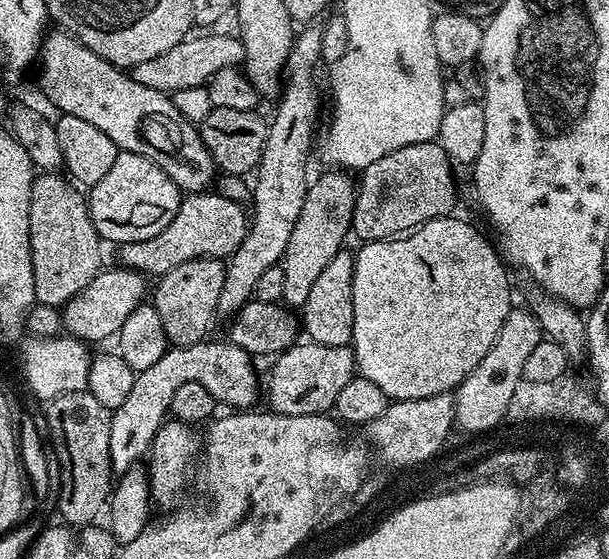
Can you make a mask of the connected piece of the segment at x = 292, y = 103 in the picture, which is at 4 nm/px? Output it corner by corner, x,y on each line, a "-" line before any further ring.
305,25
296,32
291,53
285,57
285,70
283,72
283,86
281,94
276,100
277,112
273,119
268,120
269,132
267,141
263,145
261,161
255,168
257,180
251,183
251,222
248,224
243,241
239,249
229,256
225,263
225,276
223,289
219,289
217,302
217,315
233,317
237,311
243,309
246,302
255,296
255,285
259,283
259,276
266,269
278,266
287,249
287,240
291,238
291,229
295,229
295,221
299,221
299,213
303,209
305,194
311,182
310,176
305,176
305,166
309,163
309,150
313,147
313,130
317,127
317,113
321,109
321,95
317,92
317,75
313,70
320,68
321,62
321,27

